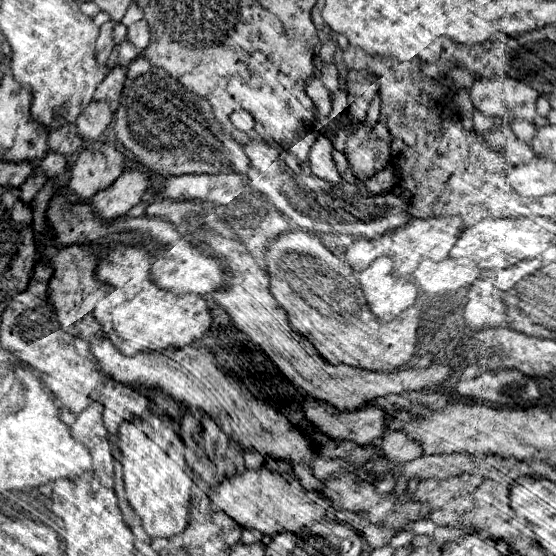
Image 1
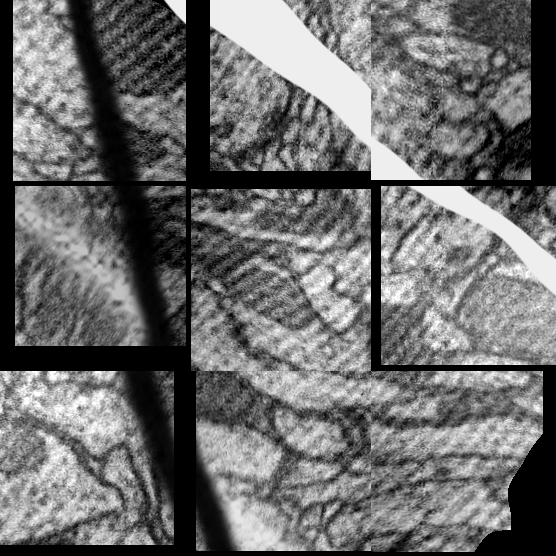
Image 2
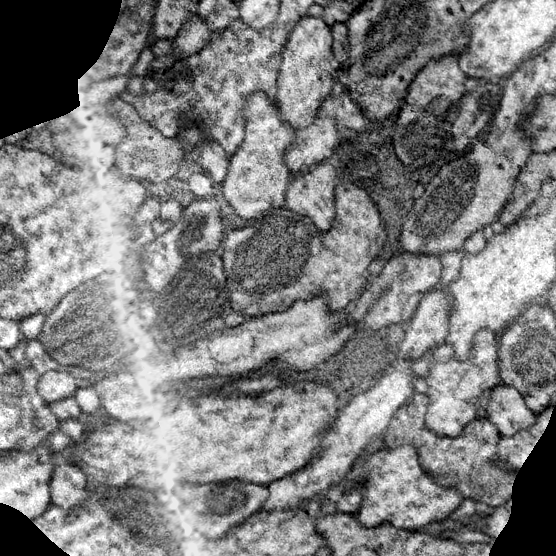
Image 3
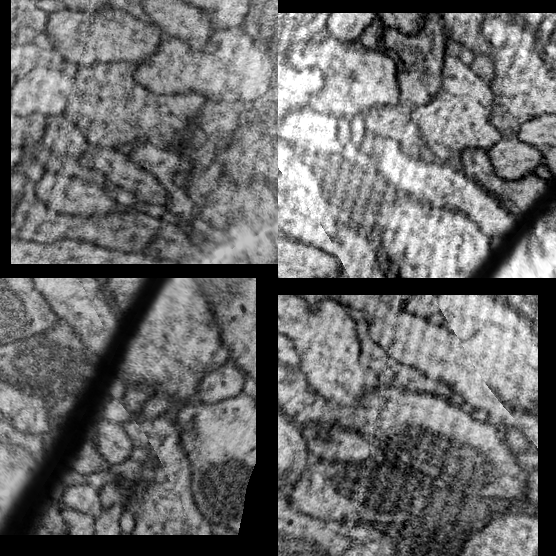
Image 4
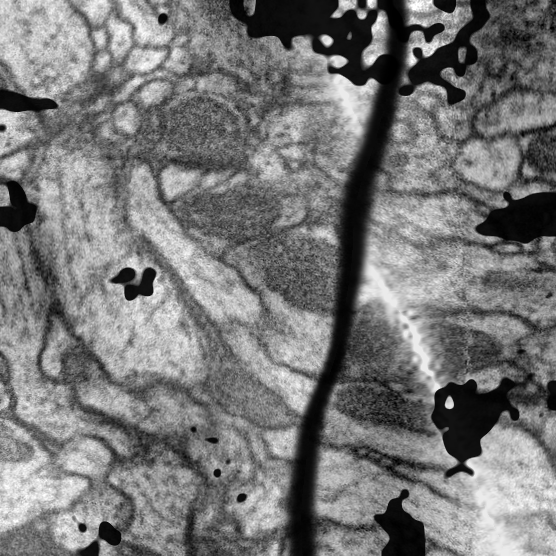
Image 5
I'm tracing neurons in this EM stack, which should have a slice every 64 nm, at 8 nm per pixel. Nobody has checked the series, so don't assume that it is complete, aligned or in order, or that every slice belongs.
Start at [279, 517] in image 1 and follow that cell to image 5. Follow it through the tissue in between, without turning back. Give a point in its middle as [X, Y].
[269, 506]

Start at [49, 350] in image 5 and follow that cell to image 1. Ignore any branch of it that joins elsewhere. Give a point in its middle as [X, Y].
[30, 327]

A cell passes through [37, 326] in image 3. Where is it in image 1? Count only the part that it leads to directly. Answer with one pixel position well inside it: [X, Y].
[127, 53]

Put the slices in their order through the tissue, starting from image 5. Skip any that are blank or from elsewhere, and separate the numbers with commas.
5, 4, 3, 1, 2

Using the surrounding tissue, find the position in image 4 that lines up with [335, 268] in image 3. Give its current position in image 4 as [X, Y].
[285, 269]

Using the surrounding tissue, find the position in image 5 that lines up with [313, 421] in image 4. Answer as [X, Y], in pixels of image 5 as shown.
[530, 400]

